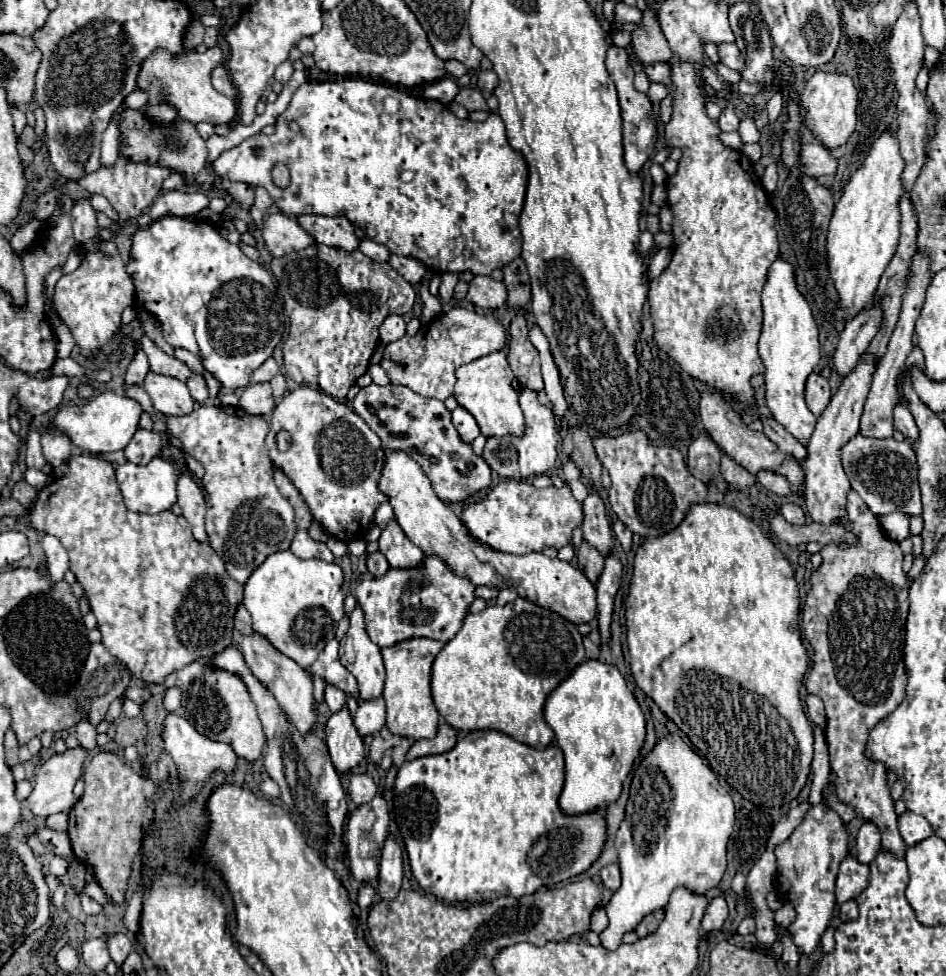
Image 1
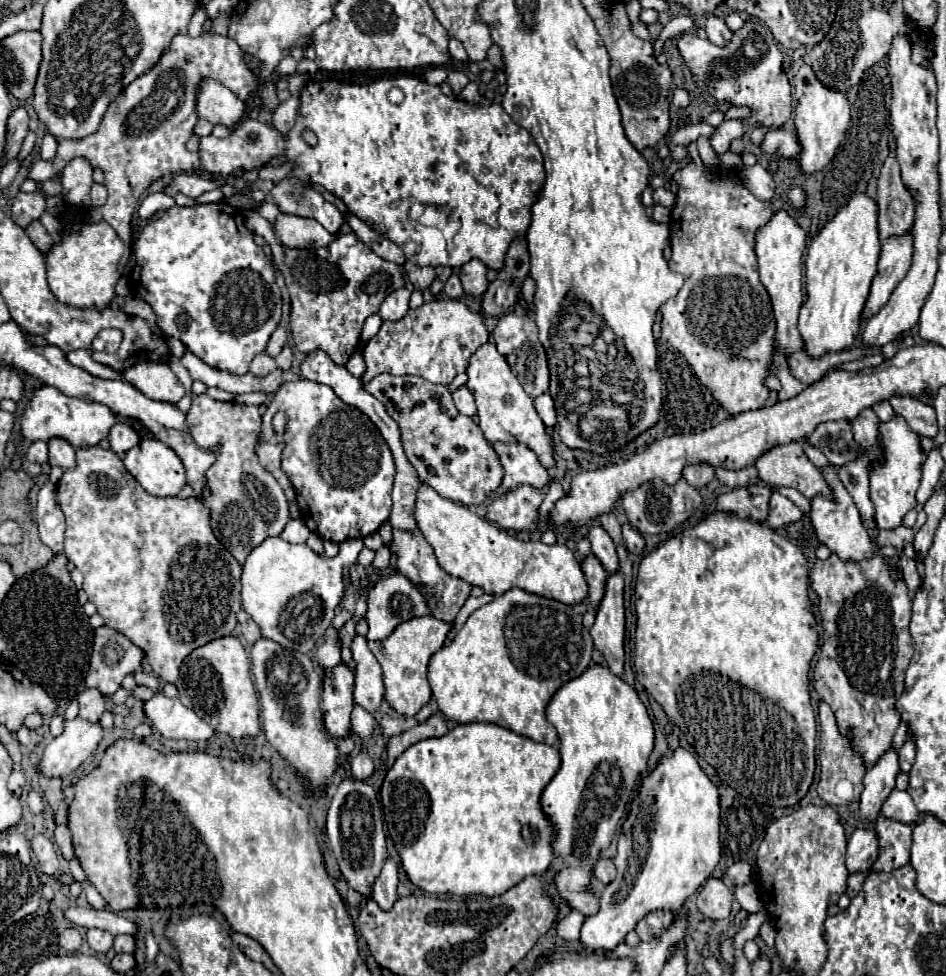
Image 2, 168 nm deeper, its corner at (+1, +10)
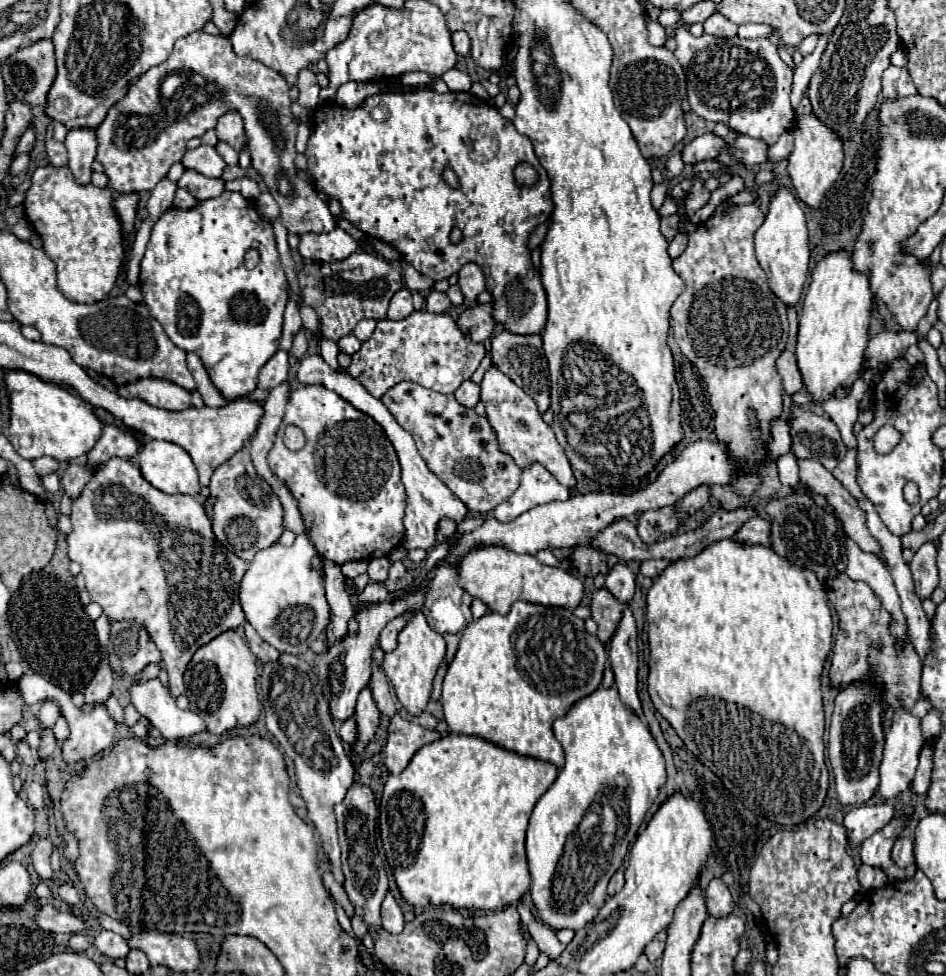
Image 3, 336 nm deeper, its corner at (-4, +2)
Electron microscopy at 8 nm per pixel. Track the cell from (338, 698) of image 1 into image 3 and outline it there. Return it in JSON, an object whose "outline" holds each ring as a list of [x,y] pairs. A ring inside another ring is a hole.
{"outline":[[[323,559],[321,569],[323,569],[323,579],[325,579],[327,601],[333,609],[331,631],[333,631],[333,637],[337,641],[337,639],[343,639],[347,635],[347,621],[355,615],[353,591],[349,591],[349,579],[343,575],[343,571],[337,563]]]}

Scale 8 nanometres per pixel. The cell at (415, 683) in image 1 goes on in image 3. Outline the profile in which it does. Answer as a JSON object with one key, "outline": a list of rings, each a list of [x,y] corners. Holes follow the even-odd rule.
{"outline":[[[417,611],[411,621],[405,625],[405,629],[399,633],[399,645],[395,651],[385,653],[381,667],[385,667],[385,675],[389,677],[399,703],[407,709],[409,715],[421,715],[427,709],[429,697],[431,697],[431,683],[439,669],[439,663],[445,657],[445,639],[435,633],[421,611]]]}

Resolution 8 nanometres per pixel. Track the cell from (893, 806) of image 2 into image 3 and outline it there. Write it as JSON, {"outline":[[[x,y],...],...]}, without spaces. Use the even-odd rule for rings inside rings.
{"outline":[[[889,803],[861,805],[857,809],[851,809],[845,815],[843,825],[847,829],[849,841],[853,841],[855,845],[861,845],[867,837],[883,829],[895,815],[897,815],[897,809]]]}

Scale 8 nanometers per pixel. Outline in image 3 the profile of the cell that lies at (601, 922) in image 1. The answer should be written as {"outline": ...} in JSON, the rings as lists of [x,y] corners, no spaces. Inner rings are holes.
{"outline":[[[615,687],[595,689],[591,695],[579,699],[571,709],[553,723],[553,733],[565,751],[565,767],[559,777],[537,801],[529,829],[527,829],[527,861],[533,877],[531,897],[541,919],[551,929],[583,929],[595,919],[607,897],[607,883],[611,875],[621,867],[629,845],[635,841],[637,831],[653,805],[659,787],[665,783],[665,759],[657,747],[657,741],[649,725],[629,711]],[[597,813],[601,819],[589,829],[579,829],[583,817]]]}

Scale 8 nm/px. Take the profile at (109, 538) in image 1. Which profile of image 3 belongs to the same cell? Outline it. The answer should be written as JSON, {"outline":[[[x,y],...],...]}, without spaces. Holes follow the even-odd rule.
{"outline":[[[117,457],[103,463],[83,487],[81,495],[73,499],[71,523],[73,531],[67,535],[69,559],[81,565],[91,601],[103,607],[109,621],[141,623],[161,651],[169,673],[169,691],[175,697],[185,693],[183,673],[193,653],[217,635],[237,629],[245,621],[239,603],[239,583],[247,571],[247,563],[217,543],[211,521],[195,497],[167,495],[155,489],[141,477],[139,467]],[[173,531],[179,531],[179,543],[169,539]]]}

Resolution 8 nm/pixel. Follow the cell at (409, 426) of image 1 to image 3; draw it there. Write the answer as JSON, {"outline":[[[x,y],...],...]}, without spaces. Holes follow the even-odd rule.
{"outline":[[[403,381],[389,389],[381,401],[397,423],[413,435],[427,467],[469,507],[471,513],[489,515],[519,487],[521,469],[509,455],[499,451],[495,431],[487,417],[479,417],[475,409],[459,405],[453,395],[443,395],[421,387],[419,383]]]}

